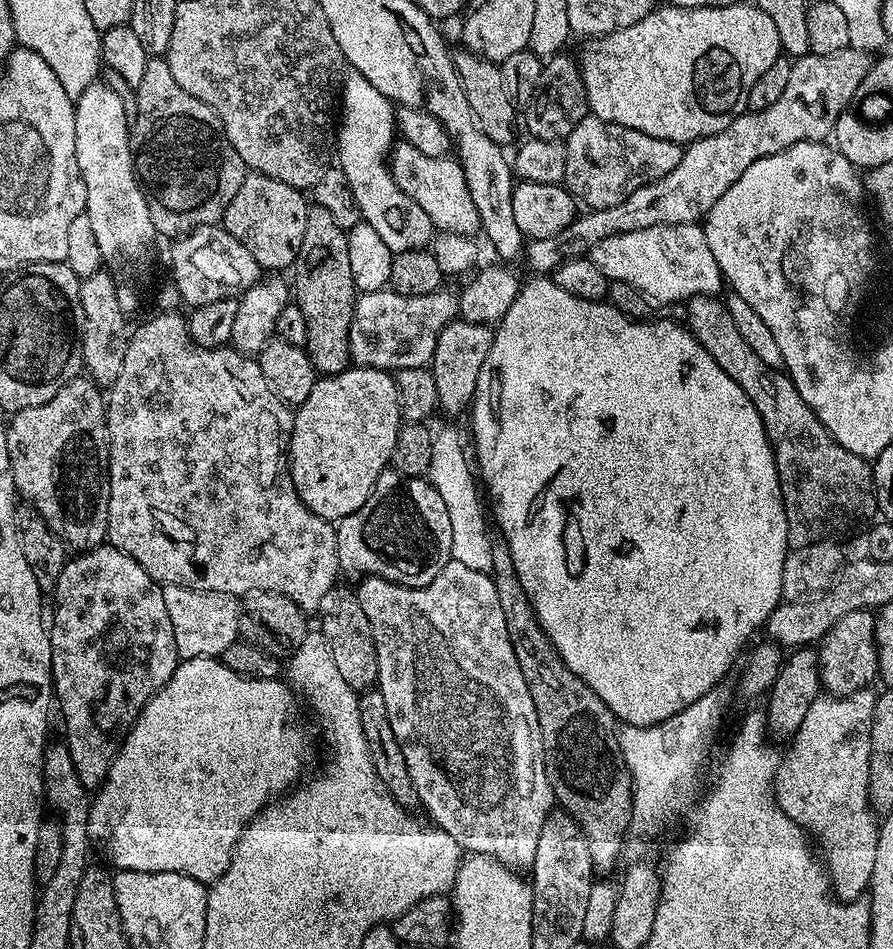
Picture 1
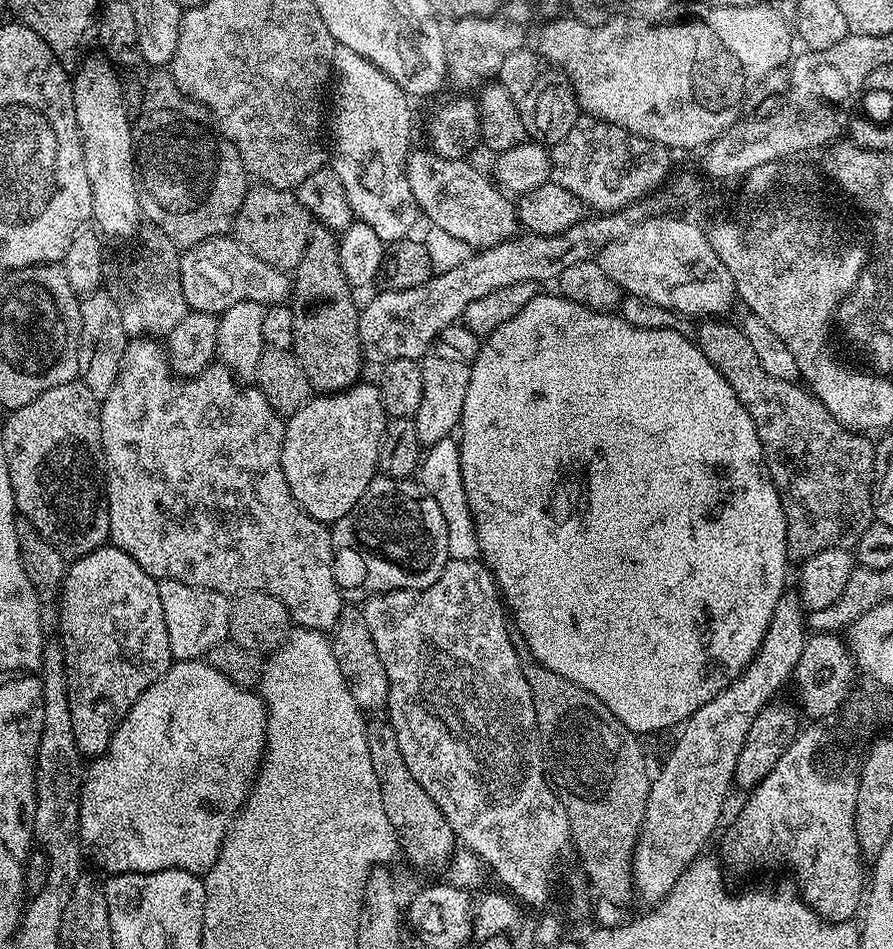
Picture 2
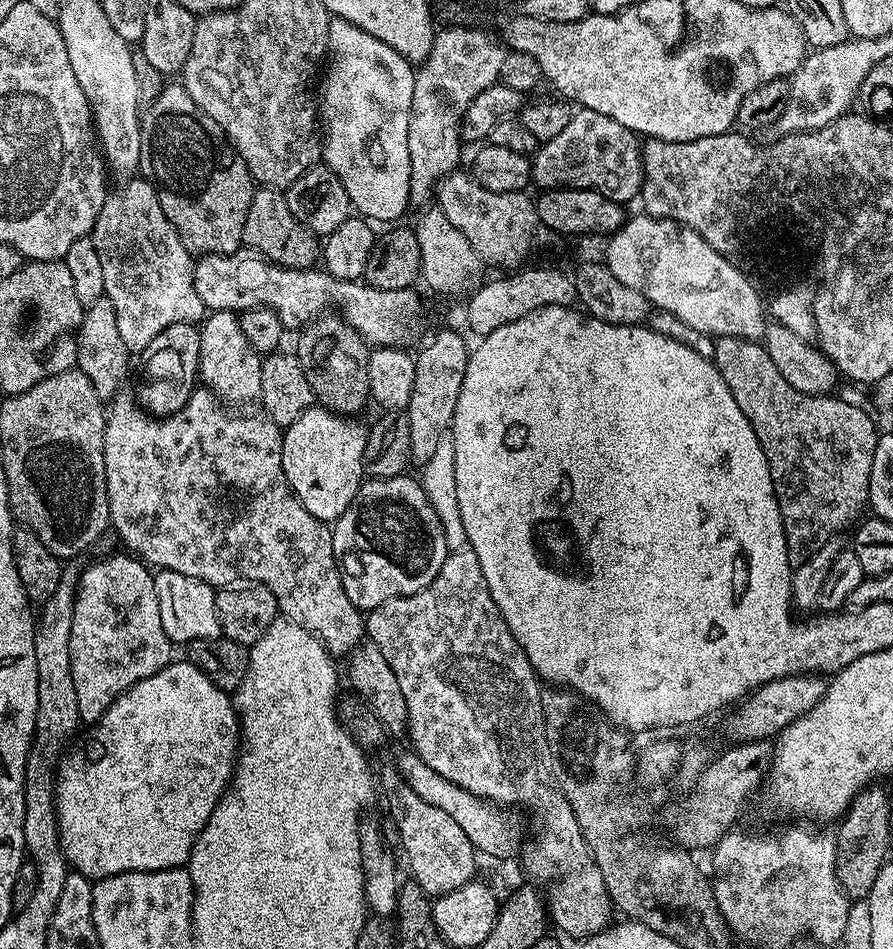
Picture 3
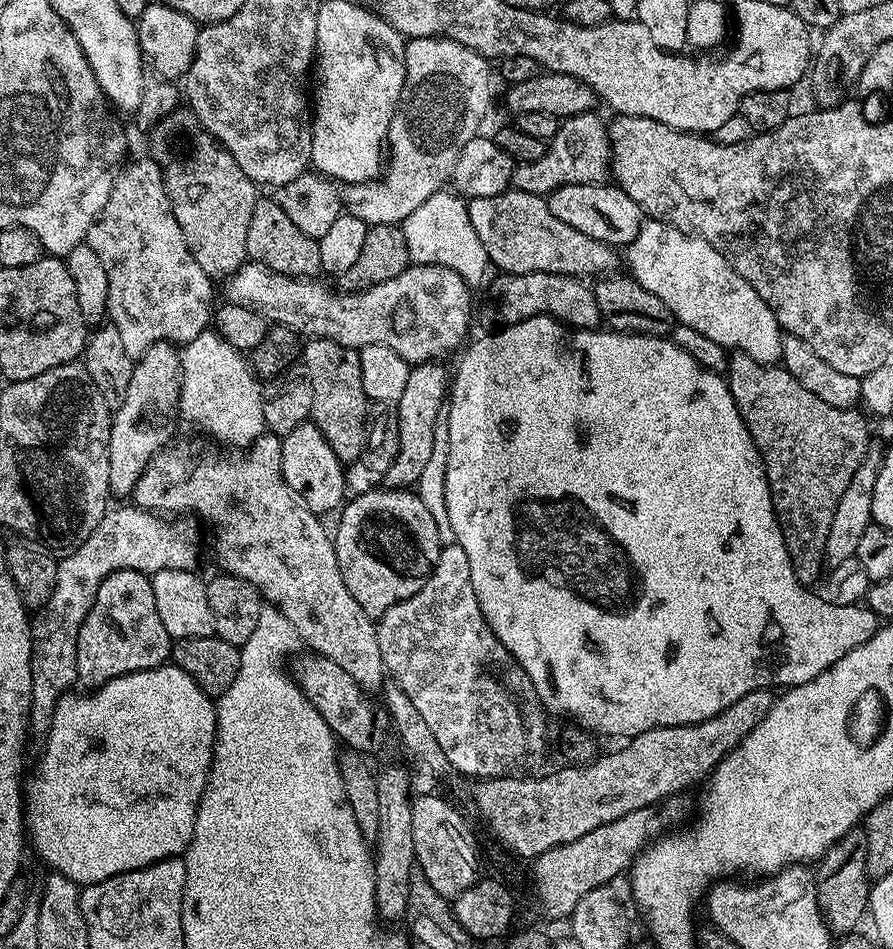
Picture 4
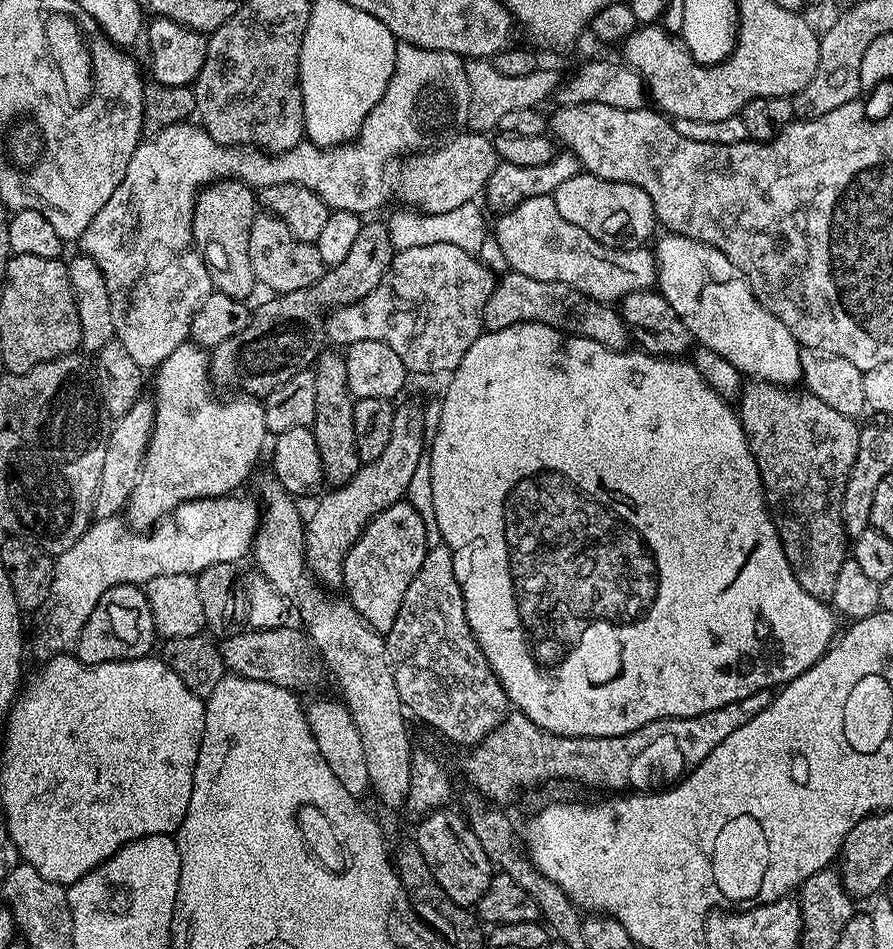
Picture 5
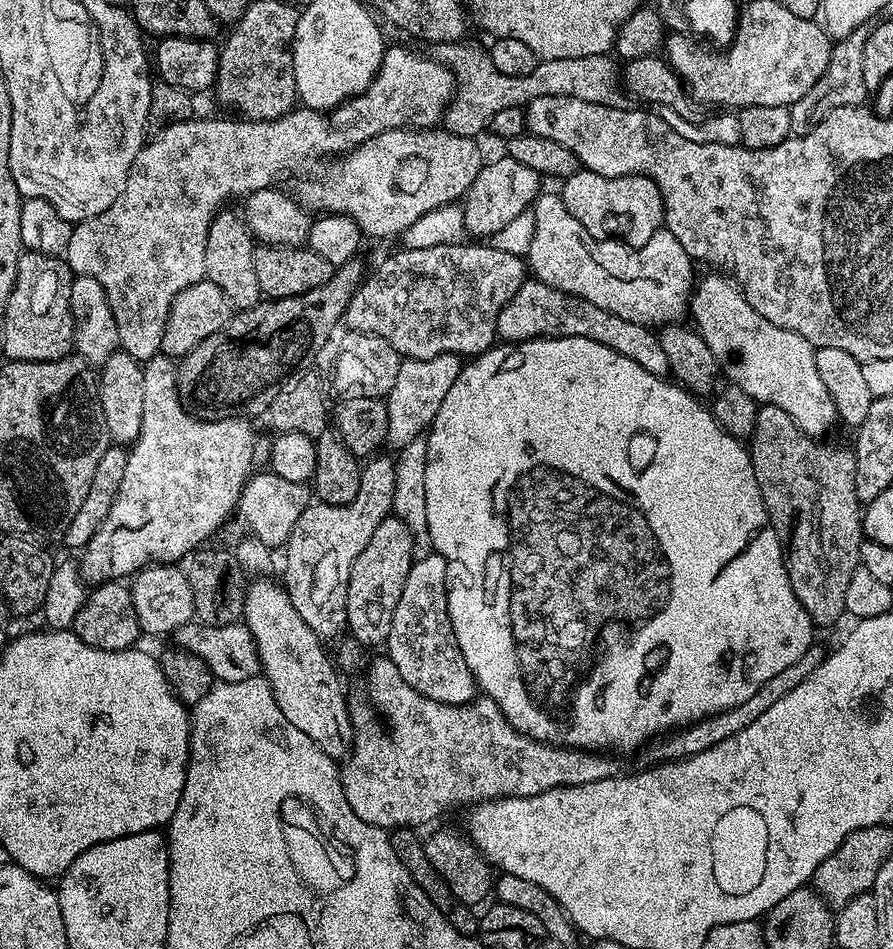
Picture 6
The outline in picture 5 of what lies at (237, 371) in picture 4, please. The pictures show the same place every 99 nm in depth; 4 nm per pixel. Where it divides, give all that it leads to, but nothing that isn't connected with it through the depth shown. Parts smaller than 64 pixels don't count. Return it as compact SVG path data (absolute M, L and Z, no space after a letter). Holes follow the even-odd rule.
M186 342L178 346L178 350L172 351L170 358L163 360L159 368L155 369L156 421L152 427L148 452L144 456L144 465L128 498L126 509L127 523L133 529L155 528L169 512L191 500L235 493L239 489L236 487L251 474L260 451L263 448L265 451L270 433L266 426L263 403L257 397L243 394L233 395L233 400L219 400L208 375L209 359L209 353L200 345Z

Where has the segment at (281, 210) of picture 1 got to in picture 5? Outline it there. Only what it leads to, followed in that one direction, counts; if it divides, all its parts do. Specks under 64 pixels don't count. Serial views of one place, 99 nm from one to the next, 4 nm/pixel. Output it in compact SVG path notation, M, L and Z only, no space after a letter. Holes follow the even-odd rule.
M258 214L254 226L250 226L250 267L254 269L257 281L269 288L269 293L283 294L314 286L326 271L322 254L315 244L294 238L290 226L271 214Z

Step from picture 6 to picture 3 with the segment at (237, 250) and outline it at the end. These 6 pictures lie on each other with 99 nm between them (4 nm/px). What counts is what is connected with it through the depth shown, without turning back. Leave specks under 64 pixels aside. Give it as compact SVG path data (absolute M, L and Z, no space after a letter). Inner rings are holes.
M165 83L155 100L147 105L140 122L139 171L152 181L162 206L162 214L174 226L182 246L193 254L230 254L244 244L246 214L250 214L250 202L254 181L246 162L236 153L224 131L196 105L183 83Z

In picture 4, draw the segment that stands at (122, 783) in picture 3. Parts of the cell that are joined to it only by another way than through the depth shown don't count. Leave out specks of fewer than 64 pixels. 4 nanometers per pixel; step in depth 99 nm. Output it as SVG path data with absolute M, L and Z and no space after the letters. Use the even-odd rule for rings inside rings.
M169 662L161 664L158 668L131 672L125 676L114 678L100 688L89 691L88 696L66 694L58 702L52 715L52 725L46 733L48 745L40 756L40 765L32 777L27 777L22 792L24 798L24 815L26 817L26 836L36 847L36 852L52 867L53 873L73 880L77 886L87 886L106 882L106 878L117 876L130 870L138 870L150 866L159 860L183 857L188 851L192 835L194 835L194 822L196 821L196 808L200 804L202 794L206 790L208 771L212 765L212 755L216 745L216 705L213 697L208 696L186 674L186 670L176 667Z

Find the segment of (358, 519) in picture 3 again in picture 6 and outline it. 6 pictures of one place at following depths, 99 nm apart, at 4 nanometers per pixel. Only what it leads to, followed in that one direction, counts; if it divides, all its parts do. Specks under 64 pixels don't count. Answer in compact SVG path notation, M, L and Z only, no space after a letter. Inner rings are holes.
M395 514L388 516L374 530L370 542L366 542L366 550L358 554L354 566L350 570L346 610L348 611L347 631L351 639L362 646L368 644L383 645L390 634L390 622L394 622L394 606L398 606L398 598L402 598L402 586L406 582L406 574L410 574L414 542L406 522L402 522Z

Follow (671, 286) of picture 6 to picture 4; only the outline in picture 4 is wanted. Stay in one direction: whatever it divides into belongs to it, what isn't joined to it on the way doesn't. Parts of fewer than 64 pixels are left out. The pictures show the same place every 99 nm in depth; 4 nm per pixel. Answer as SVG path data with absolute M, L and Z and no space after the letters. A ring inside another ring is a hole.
M509 190L491 196L490 198L471 198L467 201L470 222L474 226L478 238L482 238L482 246L486 246L491 267L507 274L530 274L531 272L545 272L546 274L562 274L563 276L574 276L577 278L599 278L605 274L617 271L615 247L598 242L582 230L574 230L574 226L566 226L550 214L550 206L543 196L526 194L519 190Z

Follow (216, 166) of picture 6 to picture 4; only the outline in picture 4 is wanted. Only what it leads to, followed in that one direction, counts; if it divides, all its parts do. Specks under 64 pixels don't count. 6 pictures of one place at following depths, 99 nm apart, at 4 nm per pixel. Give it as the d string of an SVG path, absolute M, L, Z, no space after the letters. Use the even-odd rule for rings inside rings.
M441 36L408 40L404 46L404 65L404 89L400 95L400 104L390 122L386 141L386 167L383 169L382 179L366 184L349 184L342 192L347 215L362 218L362 222L370 226L403 225L404 220L414 214L414 210L418 210L418 206L422 206L426 198L430 198L430 194L441 191L451 181L462 146L466 146L466 142L470 142L481 131L480 123L492 104L493 65L487 56L470 50L470 46L462 46L462 42L454 42ZM155 160L125 163L106 206L90 226L86 243L106 270L110 282L107 319L118 330L131 360L139 360L154 342L168 340L183 346L209 331L214 320L214 280L194 262L194 254L182 238L182 226L174 218L164 185L164 171Z

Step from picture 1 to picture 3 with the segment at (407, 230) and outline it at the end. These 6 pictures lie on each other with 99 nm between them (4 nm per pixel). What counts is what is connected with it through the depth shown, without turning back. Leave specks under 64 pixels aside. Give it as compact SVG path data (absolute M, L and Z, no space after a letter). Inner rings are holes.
M329 19L326 71L322 76L322 124L328 127L328 133L322 136L322 160L346 186L353 209L372 222L399 221L396 219L410 208L408 121L415 77L416 68L398 50L350 22Z

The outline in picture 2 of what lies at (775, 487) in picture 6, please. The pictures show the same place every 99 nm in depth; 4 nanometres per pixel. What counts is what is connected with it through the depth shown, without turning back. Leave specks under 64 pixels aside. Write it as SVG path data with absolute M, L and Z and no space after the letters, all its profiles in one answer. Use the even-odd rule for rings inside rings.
M728 318L701 319L694 343L700 349L700 353L708 359L710 366L714 366L718 374L726 378L730 390L734 390L738 402L742 402L742 406L754 422L768 473L772 475L778 498L782 502L786 518L789 561L803 562L814 554L831 548L855 549L858 538L862 538L866 526L874 522L872 490L876 471L876 450L873 441L868 441L871 439L865 433L853 432L851 428L845 428L840 424L834 414L816 399L807 387L766 374L766 369L763 368L762 362L758 362L750 342L746 342L746 334L739 323L731 324Z

